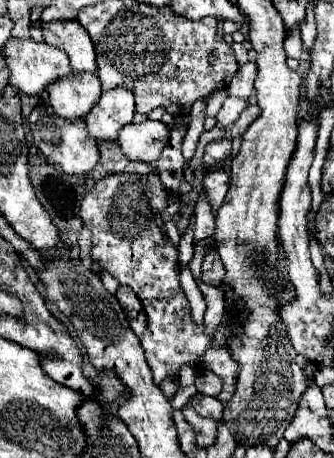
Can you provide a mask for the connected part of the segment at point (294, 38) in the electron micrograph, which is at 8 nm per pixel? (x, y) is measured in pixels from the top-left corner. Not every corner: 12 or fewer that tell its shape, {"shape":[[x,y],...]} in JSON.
{"shape":[[300,26],[288,32],[284,46],[288,58],[302,54]]}

